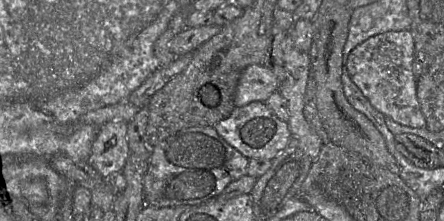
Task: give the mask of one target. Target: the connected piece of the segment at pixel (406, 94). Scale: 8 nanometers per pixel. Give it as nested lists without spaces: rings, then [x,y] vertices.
[[[410,30],[388,31],[370,37],[352,50],[348,72],[372,106],[385,117],[413,128],[426,127],[426,120],[417,98],[413,71],[414,39]]]

